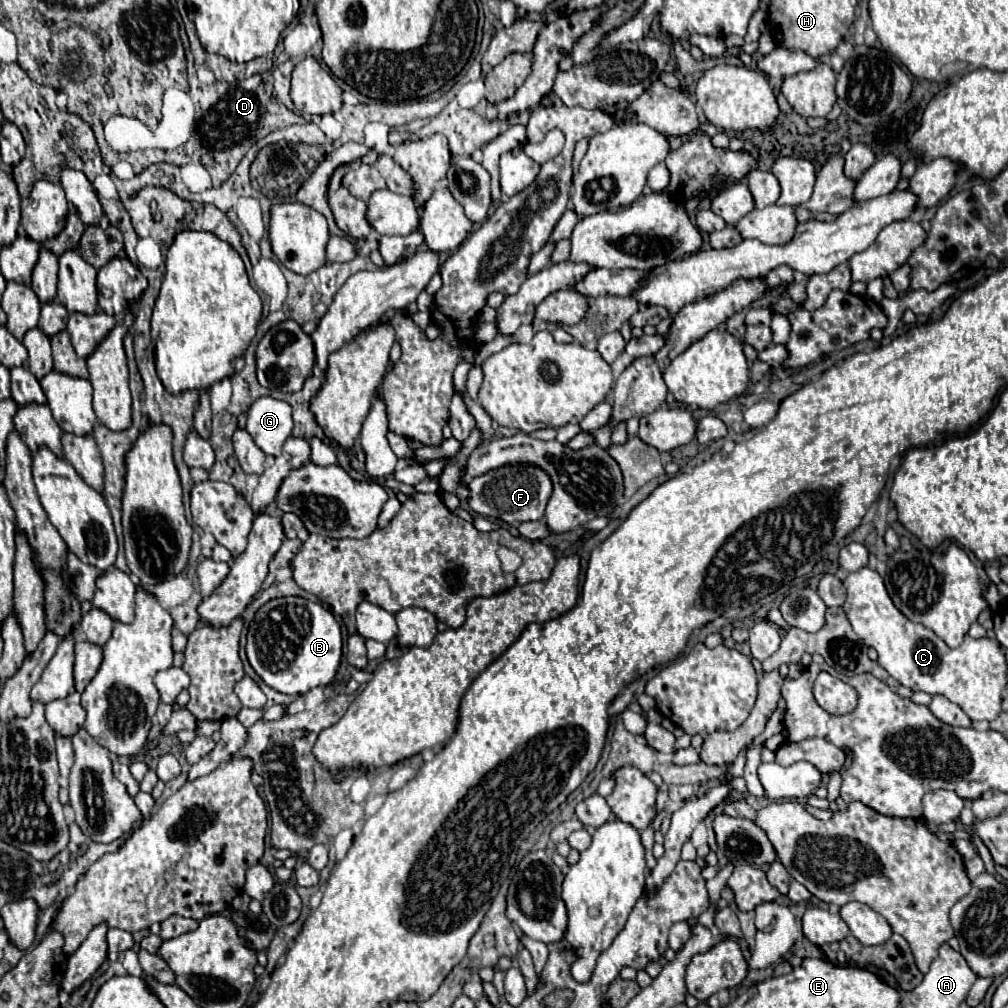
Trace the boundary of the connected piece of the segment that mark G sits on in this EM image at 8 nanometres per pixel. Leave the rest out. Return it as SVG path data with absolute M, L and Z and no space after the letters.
M273 397L257 399L247 411L245 429L265 455L279 457L281 445L285 443L293 429L289 403L277 401Z

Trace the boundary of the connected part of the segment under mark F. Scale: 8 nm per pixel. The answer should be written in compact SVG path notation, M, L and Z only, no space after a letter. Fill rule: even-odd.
M507 465L507 467L499 467L495 471L489 471L481 477L471 479L469 489L471 489L469 507L475 513L479 513L491 521L499 519L501 523L515 523L515 521L523 523L523 521L543 519L553 487L551 487L549 477L539 467ZM497 481L499 481L499 489L497 489Z

